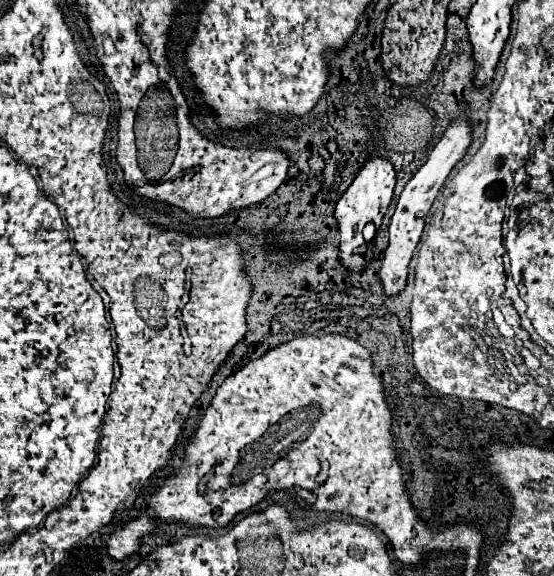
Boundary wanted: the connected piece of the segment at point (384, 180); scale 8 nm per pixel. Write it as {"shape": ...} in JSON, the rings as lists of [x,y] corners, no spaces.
{"shape":[[[364,152],[364,164],[360,166],[356,178],[352,180],[348,190],[340,196],[338,206],[336,206],[338,230],[340,230],[340,240],[342,240],[340,242],[340,258],[342,258],[342,264],[350,272],[358,272],[358,270],[362,270],[370,262],[370,258],[372,258],[370,252],[364,252],[364,256],[358,256],[360,252],[356,252],[356,250],[360,250],[366,244],[366,240],[362,236],[362,228],[370,220],[376,226],[380,226],[382,216],[386,214],[386,210],[390,206],[394,186],[396,186],[396,170],[394,170],[392,162],[388,158],[384,158],[384,156],[376,156],[376,154]]]}

